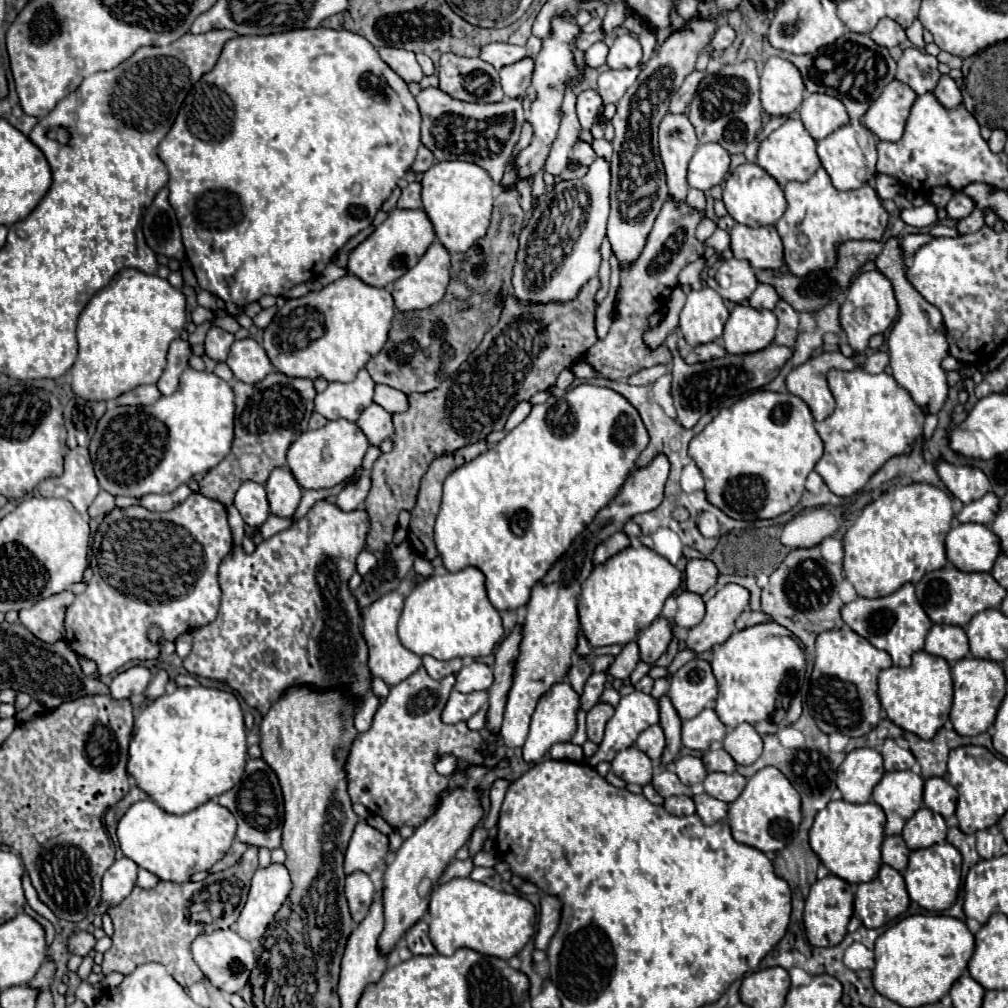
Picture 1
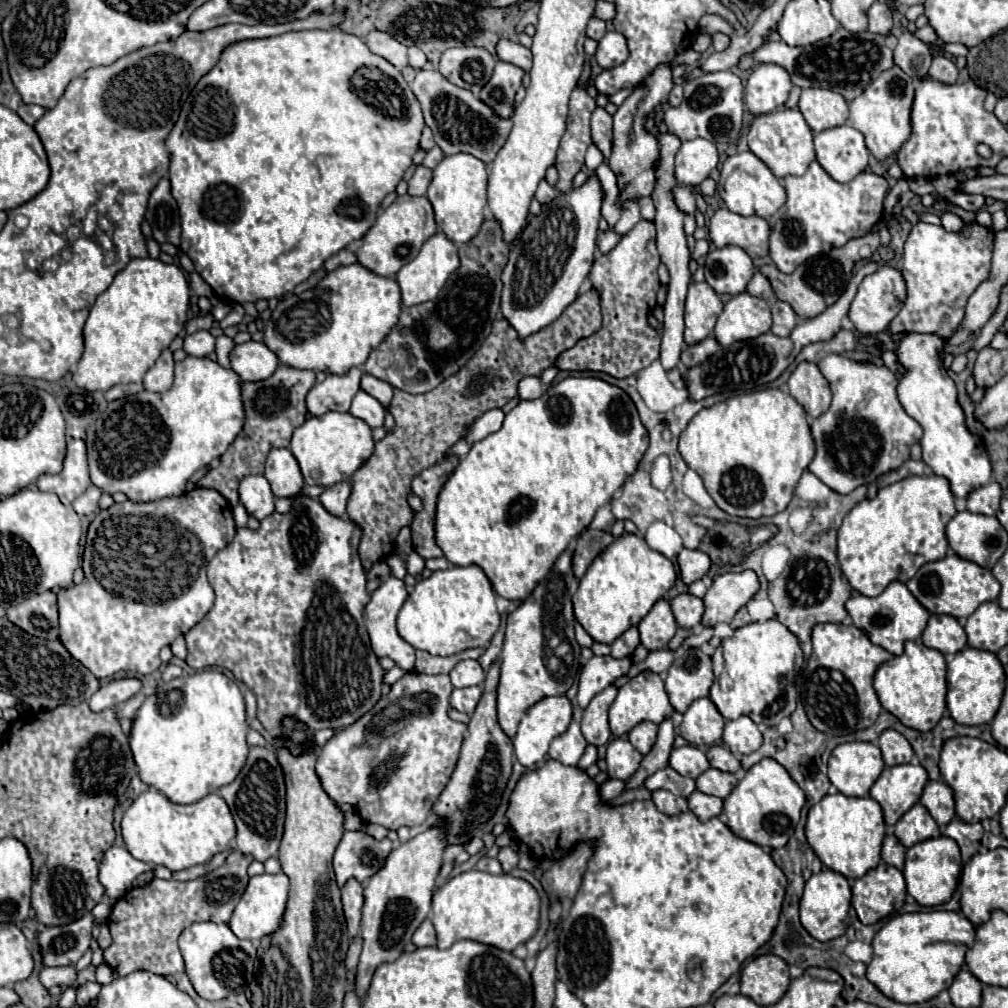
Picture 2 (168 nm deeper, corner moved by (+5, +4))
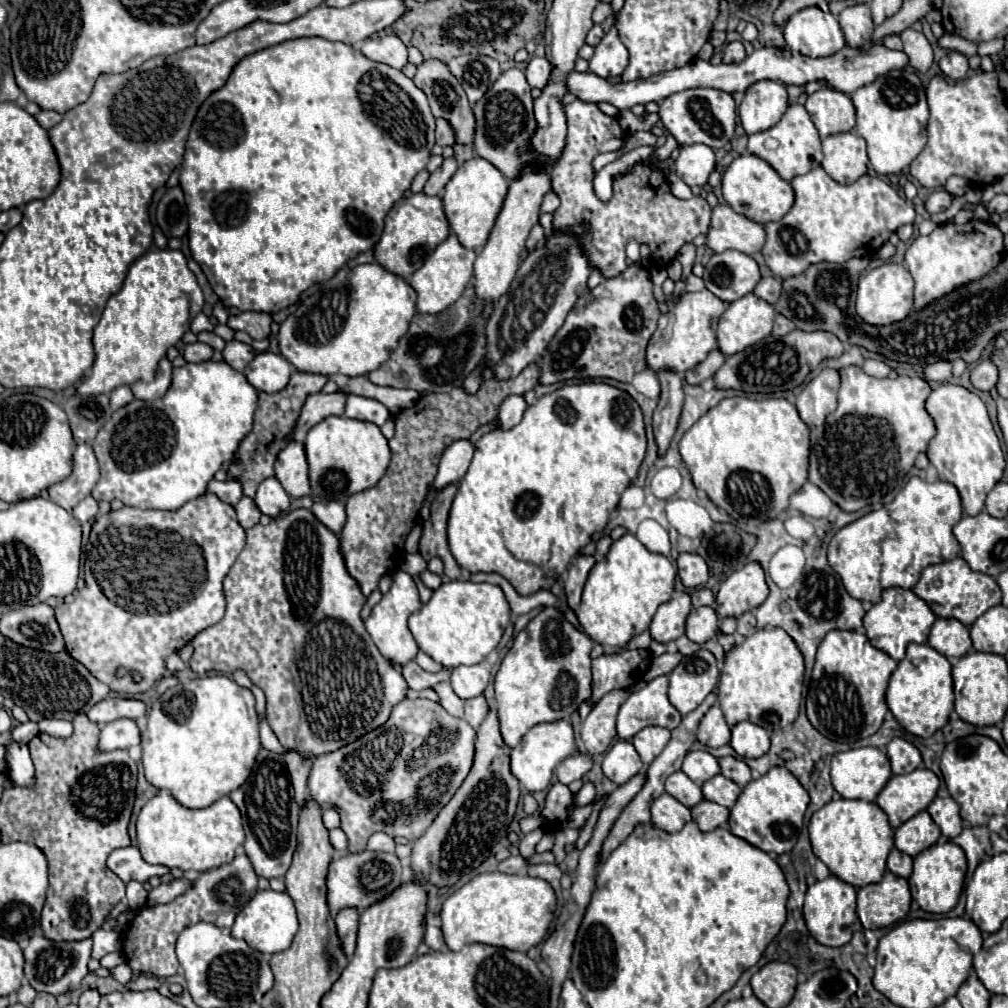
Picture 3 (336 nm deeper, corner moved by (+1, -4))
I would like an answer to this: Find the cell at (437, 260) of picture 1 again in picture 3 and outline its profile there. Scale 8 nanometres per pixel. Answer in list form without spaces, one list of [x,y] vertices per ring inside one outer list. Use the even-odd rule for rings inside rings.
[[[449,234],[447,240],[443,240],[427,258],[427,262],[411,276],[409,284],[417,292],[417,312],[439,314],[441,310],[451,306],[473,278],[473,262],[475,262],[475,252],[463,248],[457,236]]]

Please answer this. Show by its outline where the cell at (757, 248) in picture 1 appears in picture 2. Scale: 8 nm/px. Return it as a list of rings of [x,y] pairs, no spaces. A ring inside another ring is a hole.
[[[719,208],[709,222],[709,236],[717,248],[735,244],[751,258],[769,254],[769,224],[759,216],[741,216]]]

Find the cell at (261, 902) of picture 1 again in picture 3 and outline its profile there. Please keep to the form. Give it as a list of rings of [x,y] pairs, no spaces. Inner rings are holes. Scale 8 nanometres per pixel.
[[[259,890],[249,904],[237,914],[235,924],[231,928],[231,934],[235,938],[243,938],[249,946],[263,954],[275,954],[283,952],[291,946],[291,940],[297,932],[297,912],[291,896],[287,892],[275,892],[275,890]]]

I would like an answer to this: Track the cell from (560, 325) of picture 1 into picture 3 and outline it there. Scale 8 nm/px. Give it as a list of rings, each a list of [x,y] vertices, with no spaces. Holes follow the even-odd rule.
[[[539,362],[529,364],[519,376],[509,378],[509,380],[495,378],[493,370],[489,366],[485,366],[483,368],[483,382],[481,382],[481,386],[475,394],[467,394],[463,388],[451,390],[447,394],[427,394],[427,396],[419,398],[415,406],[405,408],[405,410],[401,410],[401,414],[395,416],[395,436],[389,440],[391,462],[389,462],[387,474],[373,488],[367,488],[359,494],[349,496],[347,508],[345,508],[347,510],[347,522],[345,522],[345,528],[339,536],[341,552],[345,556],[347,570],[359,582],[365,596],[369,596],[373,590],[377,590],[381,576],[385,576],[387,572],[391,572],[393,568],[397,568],[401,564],[401,560],[405,556],[405,548],[403,548],[405,538],[409,536],[409,532],[415,526],[421,502],[425,500],[427,488],[437,474],[437,464],[439,464],[439,456],[443,454],[443,450],[459,438],[469,438],[479,426],[489,424],[497,416],[497,410],[507,396],[525,394],[525,392],[533,390],[539,384],[539,378],[541,378]]]

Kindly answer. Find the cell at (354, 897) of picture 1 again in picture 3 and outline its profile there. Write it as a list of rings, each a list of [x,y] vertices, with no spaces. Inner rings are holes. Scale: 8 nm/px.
[[[345,908],[337,914],[335,918],[335,924],[337,924],[337,932],[339,932],[339,938],[343,942],[343,950],[347,954],[347,958],[353,956],[353,950],[355,950],[355,944],[357,944],[357,930],[359,930],[359,910],[353,910],[353,908]]]

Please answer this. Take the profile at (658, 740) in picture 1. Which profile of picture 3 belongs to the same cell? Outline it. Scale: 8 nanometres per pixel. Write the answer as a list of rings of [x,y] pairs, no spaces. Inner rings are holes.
[[[651,726],[651,728],[643,728],[641,732],[637,732],[633,736],[633,746],[637,750],[637,754],[641,756],[641,760],[645,764],[653,762],[661,752],[663,748],[667,746],[669,742],[669,730],[665,728],[659,728],[659,726]]]

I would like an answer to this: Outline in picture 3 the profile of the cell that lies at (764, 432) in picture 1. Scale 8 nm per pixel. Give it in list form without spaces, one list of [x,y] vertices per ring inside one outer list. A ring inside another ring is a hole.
[[[733,396],[721,400],[683,434],[679,452],[691,472],[693,484],[705,490],[715,506],[735,520],[771,520],[787,510],[791,494],[807,482],[809,428],[801,420],[795,404],[785,398],[765,397],[758,400]]]

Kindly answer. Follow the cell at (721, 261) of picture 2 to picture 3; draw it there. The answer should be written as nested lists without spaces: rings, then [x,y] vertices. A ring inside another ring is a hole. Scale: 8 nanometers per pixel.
[[[727,250],[721,254],[713,254],[705,264],[703,274],[707,290],[711,290],[723,302],[735,302],[749,292],[753,292],[755,284],[761,280],[757,262],[737,250]]]

